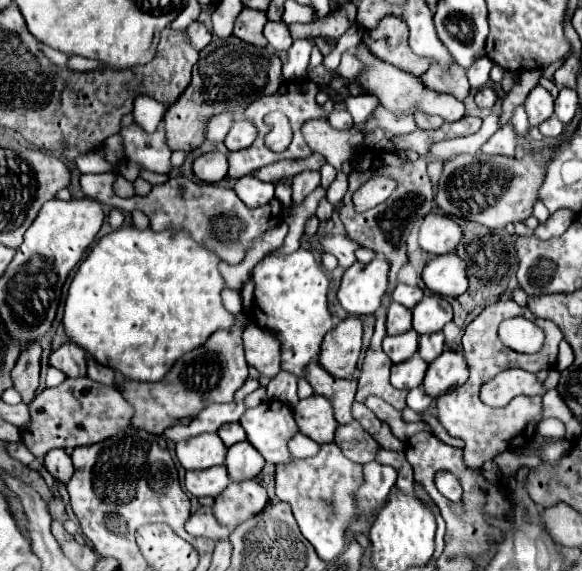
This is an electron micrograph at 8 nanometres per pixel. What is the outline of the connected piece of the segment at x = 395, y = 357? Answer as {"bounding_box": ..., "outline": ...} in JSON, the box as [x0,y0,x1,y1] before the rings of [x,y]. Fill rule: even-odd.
{"bounding_box":[382,329,418,363],"outline":[[[410,329],[402,335],[394,335],[394,337],[388,335],[388,337],[384,337],[382,349],[392,359],[392,363],[402,363],[404,359],[412,357],[418,351],[418,333],[414,329]]]}

